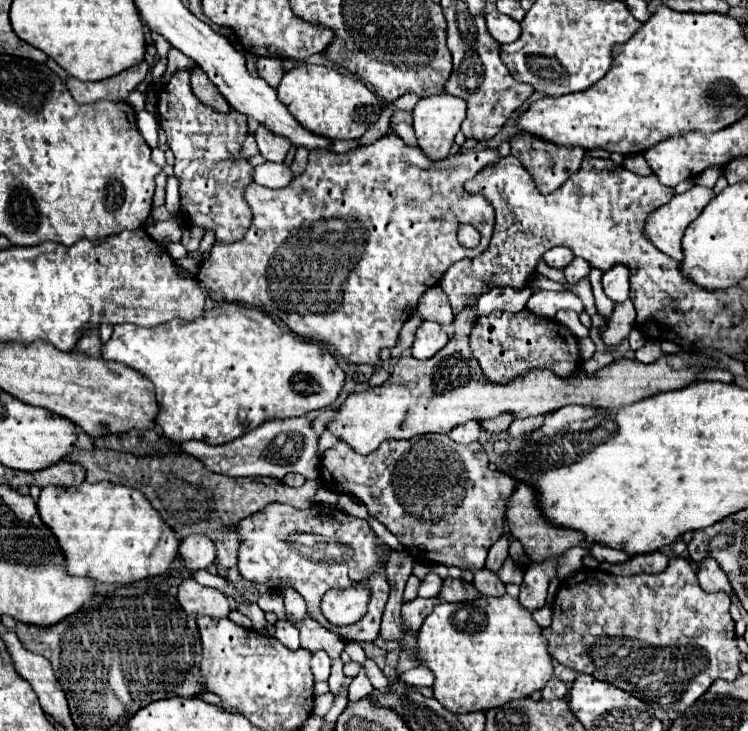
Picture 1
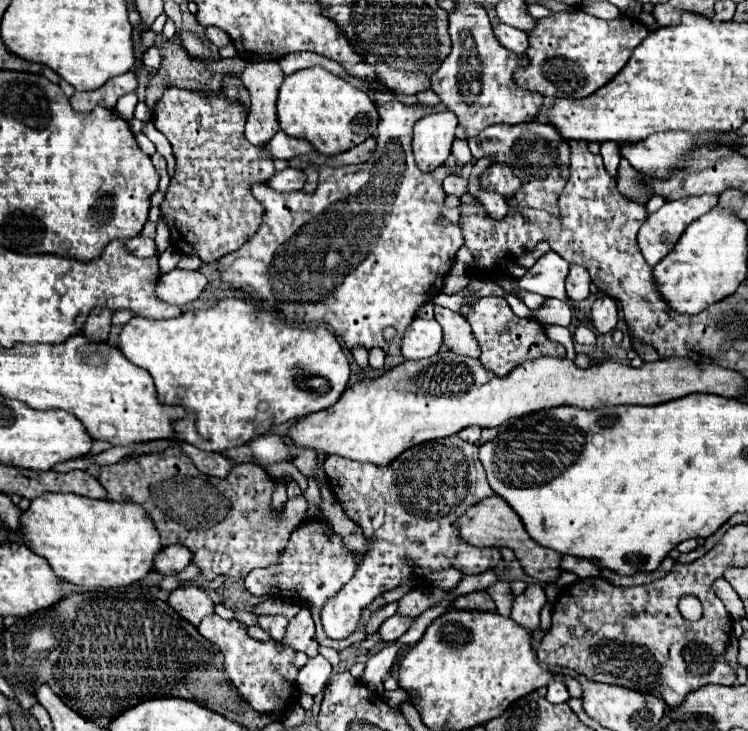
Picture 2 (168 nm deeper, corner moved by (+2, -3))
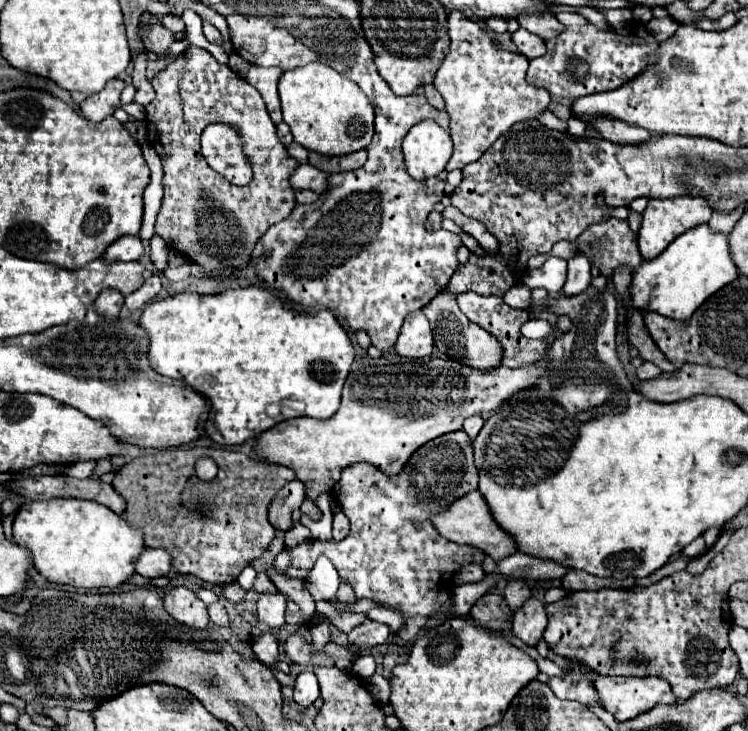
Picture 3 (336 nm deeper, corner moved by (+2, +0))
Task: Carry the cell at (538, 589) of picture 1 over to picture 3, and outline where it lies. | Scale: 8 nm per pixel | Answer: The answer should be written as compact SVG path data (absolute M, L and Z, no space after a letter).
M530 598L520 610L516 610L512 632L524 644L536 646L544 634L544 628L546 628L546 612L544 612L544 606L536 598Z

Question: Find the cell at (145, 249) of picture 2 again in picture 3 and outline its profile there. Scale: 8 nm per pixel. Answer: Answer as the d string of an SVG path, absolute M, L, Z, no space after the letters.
M122 236L102 254L104 262L134 262L144 254L144 246L138 236Z

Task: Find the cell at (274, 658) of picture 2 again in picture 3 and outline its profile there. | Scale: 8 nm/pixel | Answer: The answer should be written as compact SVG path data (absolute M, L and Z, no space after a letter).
M220 602L208 604L206 608L208 608L208 614L210 614L210 620L212 620L212 622L216 622L218 626L230 626L228 614L226 614L226 610L224 610L224 606L222 606Z

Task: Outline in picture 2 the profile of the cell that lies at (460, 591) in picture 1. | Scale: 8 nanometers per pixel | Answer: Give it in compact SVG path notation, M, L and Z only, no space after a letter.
M474 591L462 597L456 597L452 601L452 607L456 609L468 609L468 611L496 611L494 601L486 591Z

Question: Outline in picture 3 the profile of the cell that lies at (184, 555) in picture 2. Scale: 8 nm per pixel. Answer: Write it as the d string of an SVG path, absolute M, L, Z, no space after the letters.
M146 548L136 560L136 574L146 576L146 578L166 576L170 572L170 568L172 568L172 562L170 562L166 550Z

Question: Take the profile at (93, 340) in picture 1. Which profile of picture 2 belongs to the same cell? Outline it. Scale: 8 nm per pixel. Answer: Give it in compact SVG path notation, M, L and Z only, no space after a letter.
M94 309L90 315L88 315L88 321L84 325L84 331L82 335L88 337L90 341L106 341L108 339L108 333L110 333L110 317L112 317L112 311L108 309Z

